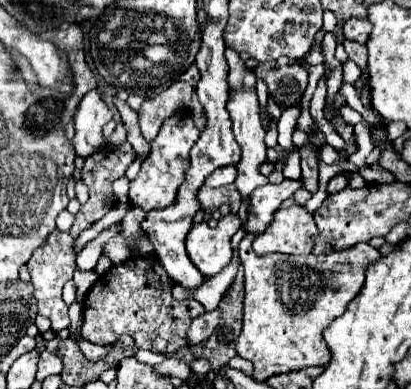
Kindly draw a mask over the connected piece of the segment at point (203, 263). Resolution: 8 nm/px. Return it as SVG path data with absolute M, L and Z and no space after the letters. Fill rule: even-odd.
M230 213L220 217L216 227L208 227L206 221L196 223L186 239L186 249L192 263L200 269L202 275L218 275L232 259L232 235L240 229L242 221L238 215Z

